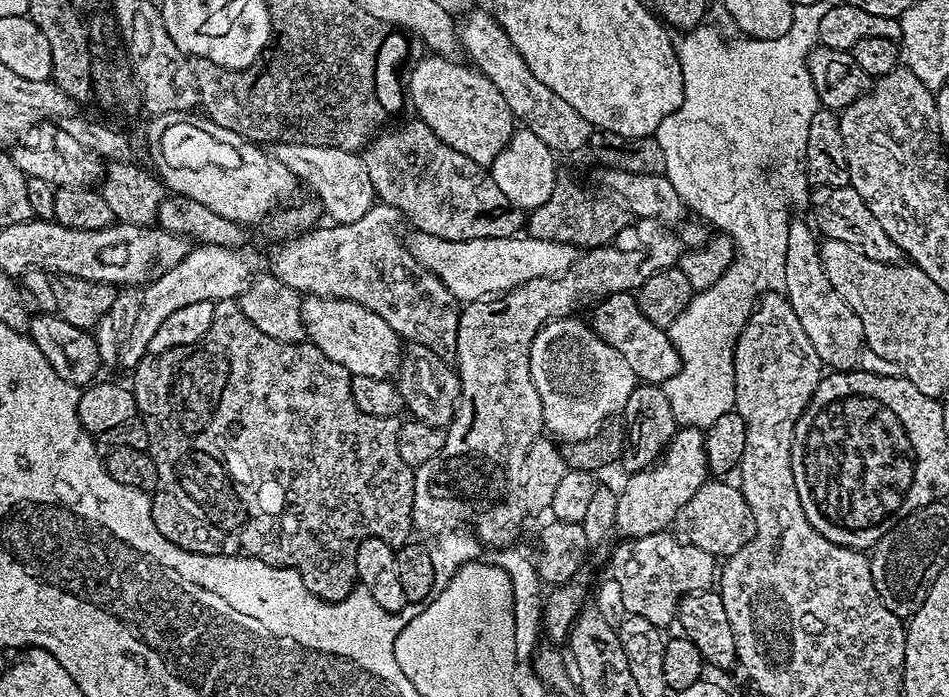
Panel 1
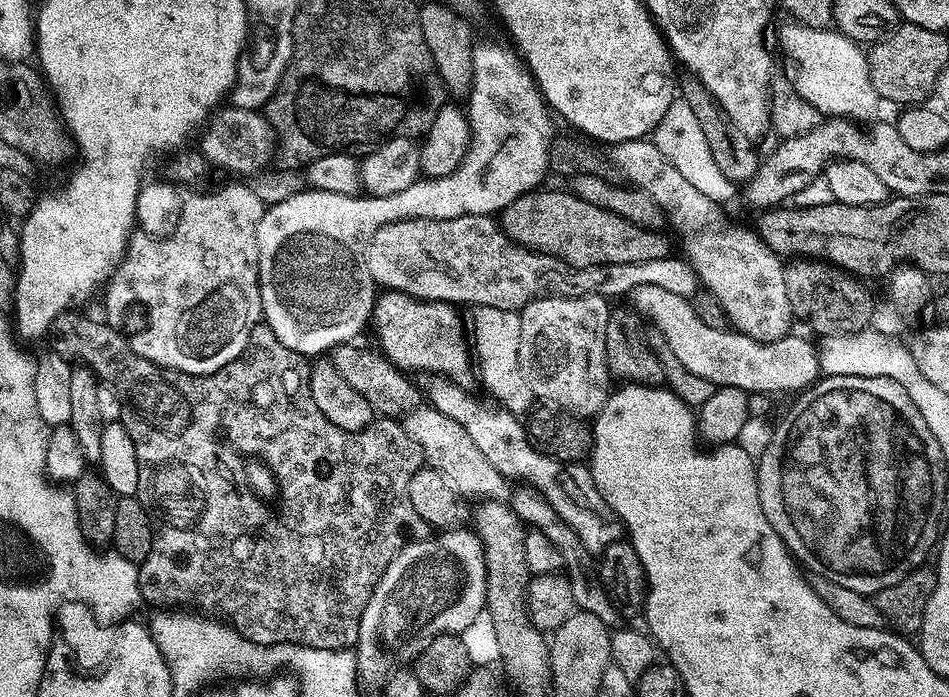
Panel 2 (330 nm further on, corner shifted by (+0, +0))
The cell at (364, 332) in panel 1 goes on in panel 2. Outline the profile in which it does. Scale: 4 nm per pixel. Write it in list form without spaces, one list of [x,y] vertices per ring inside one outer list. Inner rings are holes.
[[[417,406],[403,417],[402,427],[406,435],[418,442],[427,467],[442,473],[461,497],[504,498],[509,495],[509,481],[494,470],[490,462],[486,462],[486,454],[474,446],[470,434],[466,434],[466,430],[454,418],[448,418],[431,406]]]

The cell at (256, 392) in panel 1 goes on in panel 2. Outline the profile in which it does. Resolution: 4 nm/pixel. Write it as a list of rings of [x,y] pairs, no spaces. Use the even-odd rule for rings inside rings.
[[[72,310],[67,313],[68,329],[64,332],[64,341],[58,344],[58,351],[63,356],[71,357],[72,352],[77,352],[81,356],[81,361],[87,364],[96,373],[101,381],[107,382],[112,385],[116,390],[116,395],[120,398],[120,411],[122,413],[122,422],[126,426],[126,430],[130,434],[130,438],[134,442],[134,450],[138,454],[138,482],[140,483],[140,490],[138,497],[151,513],[152,523],[155,532],[153,534],[153,546],[149,552],[149,556],[144,561],[138,564],[138,592],[141,597],[144,596],[156,606],[180,606],[183,600],[197,600],[200,604],[205,604],[208,608],[217,608],[221,612],[219,615],[224,617],[232,626],[240,633],[241,637],[245,640],[253,640],[255,643],[260,644],[278,644],[281,646],[303,646],[306,648],[343,648],[345,650],[351,649],[357,643],[360,636],[360,619],[362,618],[363,611],[366,610],[366,604],[370,601],[370,596],[374,594],[375,587],[378,586],[379,579],[384,575],[384,571],[390,564],[391,560],[395,558],[400,550],[404,548],[410,538],[415,540],[425,539],[429,535],[430,525],[418,514],[418,510],[414,510],[414,502],[410,502],[410,478],[419,468],[425,467],[426,461],[422,450],[418,446],[418,442],[414,442],[414,438],[410,438],[405,434],[403,427],[395,419],[380,418],[375,422],[363,428],[360,432],[347,432],[338,426],[334,426],[334,422],[330,422],[330,418],[326,418],[326,414],[322,414],[322,410],[318,410],[317,403],[314,402],[312,397],[312,390],[310,388],[310,376],[312,374],[312,364],[309,357],[304,356],[301,352],[290,350],[290,346],[282,346],[282,342],[278,342],[278,338],[274,334],[274,330],[270,330],[270,326],[266,323],[259,323],[252,327],[252,339],[244,347],[244,353],[238,358],[234,358],[234,362],[230,362],[226,366],[222,366],[222,370],[211,372],[205,376],[195,376],[194,374],[186,374],[179,372],[173,368],[164,368],[160,364],[150,362],[146,358],[142,358],[133,352],[132,347],[128,344],[128,339],[120,333],[117,328],[113,328],[107,322],[99,324],[96,320],[87,320],[82,313]],[[244,456],[257,456],[260,460],[265,460],[268,463],[270,471],[276,475],[276,484],[280,487],[280,505],[277,508],[268,509],[266,505],[260,501],[258,493],[252,489],[252,484],[248,481],[248,472],[244,469]]]

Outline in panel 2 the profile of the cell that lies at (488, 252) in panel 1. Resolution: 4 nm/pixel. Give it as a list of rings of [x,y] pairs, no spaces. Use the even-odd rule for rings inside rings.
[[[638,286],[630,293],[630,304],[645,321],[652,320],[653,326],[660,331],[659,339],[674,350],[674,358],[678,358],[686,370],[719,387],[740,387],[747,393],[796,394],[821,375],[817,345],[797,334],[765,342],[755,336],[743,336],[741,332],[727,327],[714,330],[714,326],[706,326],[706,322],[694,314],[689,297],[670,294],[670,290],[662,290],[662,286]]]

